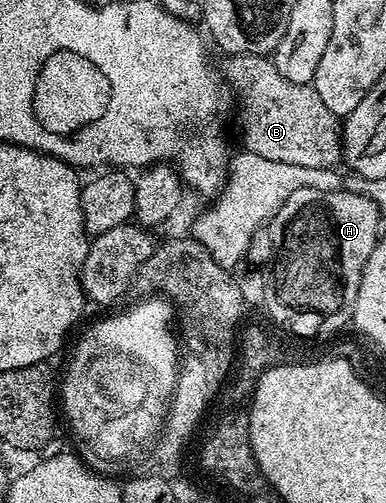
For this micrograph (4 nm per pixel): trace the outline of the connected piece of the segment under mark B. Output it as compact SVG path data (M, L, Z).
M228 54L223 59L219 71L227 87L232 87L240 99L240 136L247 151L293 166L335 169L341 163L341 121L326 110L311 84L286 82L278 74L275 59L268 56Z

